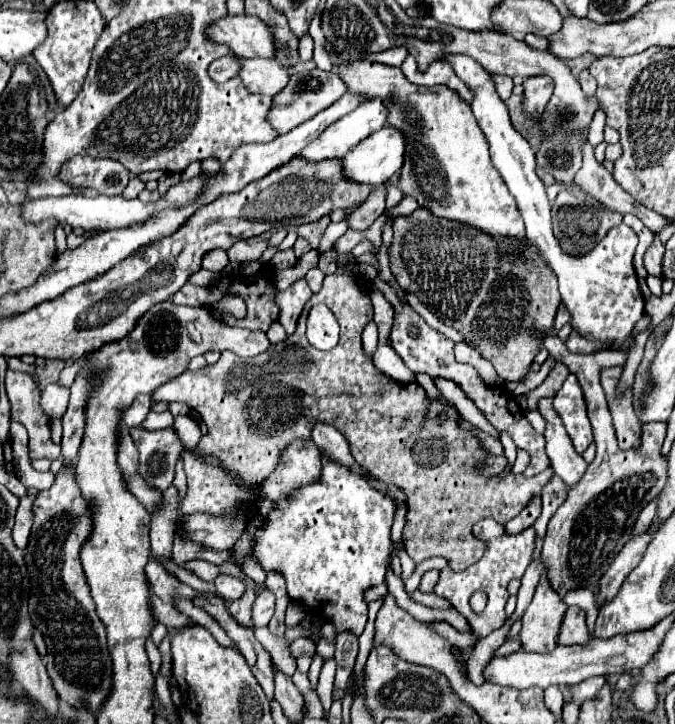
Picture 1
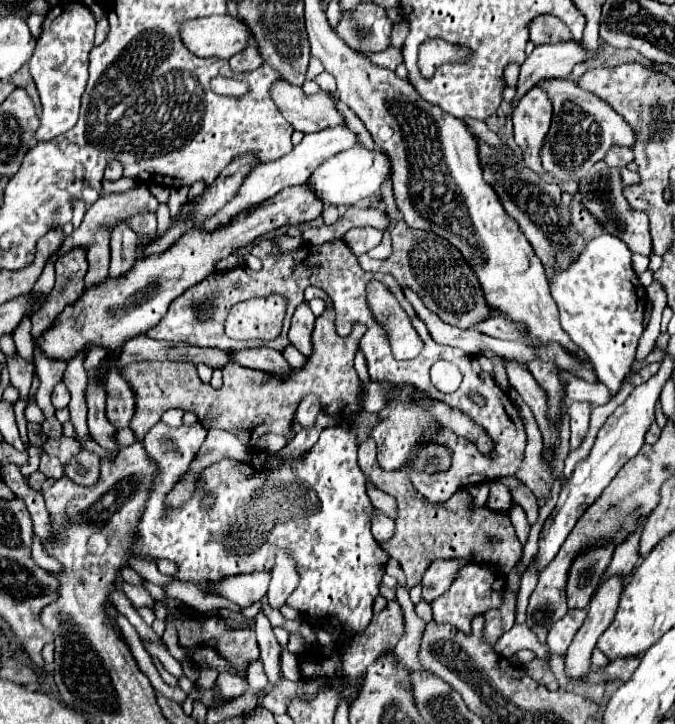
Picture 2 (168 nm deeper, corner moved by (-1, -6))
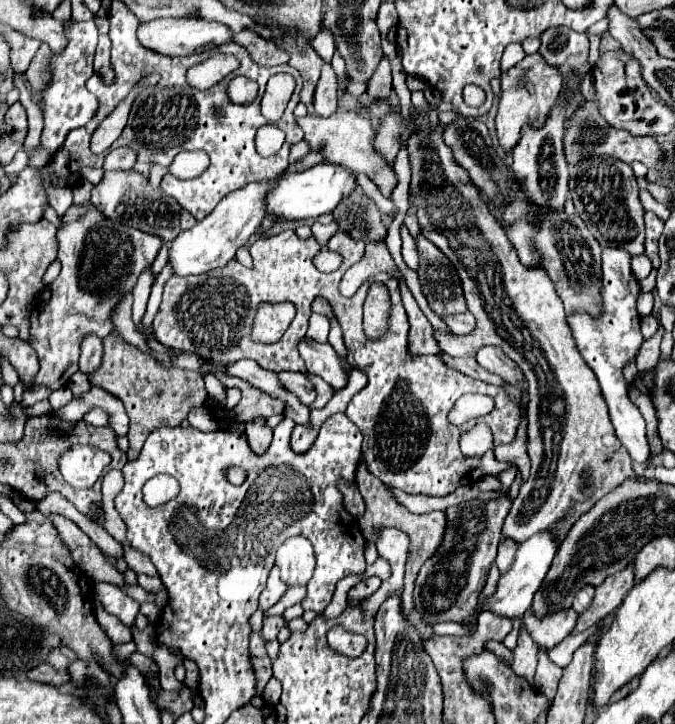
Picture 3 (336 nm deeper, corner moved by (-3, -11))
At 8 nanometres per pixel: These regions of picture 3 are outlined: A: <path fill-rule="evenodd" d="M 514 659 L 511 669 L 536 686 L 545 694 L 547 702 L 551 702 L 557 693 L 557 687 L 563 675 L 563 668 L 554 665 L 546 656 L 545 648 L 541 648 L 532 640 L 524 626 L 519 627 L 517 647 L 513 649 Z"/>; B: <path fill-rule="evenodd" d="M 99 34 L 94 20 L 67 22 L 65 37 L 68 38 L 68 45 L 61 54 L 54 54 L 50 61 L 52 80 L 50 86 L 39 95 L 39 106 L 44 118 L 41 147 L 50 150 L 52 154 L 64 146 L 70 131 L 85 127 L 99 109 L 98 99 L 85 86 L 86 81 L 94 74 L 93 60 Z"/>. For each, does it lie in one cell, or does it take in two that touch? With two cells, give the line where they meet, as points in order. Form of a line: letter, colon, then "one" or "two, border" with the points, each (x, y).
A: two, border (540, 647), (534, 673), (534, 684)
B: one

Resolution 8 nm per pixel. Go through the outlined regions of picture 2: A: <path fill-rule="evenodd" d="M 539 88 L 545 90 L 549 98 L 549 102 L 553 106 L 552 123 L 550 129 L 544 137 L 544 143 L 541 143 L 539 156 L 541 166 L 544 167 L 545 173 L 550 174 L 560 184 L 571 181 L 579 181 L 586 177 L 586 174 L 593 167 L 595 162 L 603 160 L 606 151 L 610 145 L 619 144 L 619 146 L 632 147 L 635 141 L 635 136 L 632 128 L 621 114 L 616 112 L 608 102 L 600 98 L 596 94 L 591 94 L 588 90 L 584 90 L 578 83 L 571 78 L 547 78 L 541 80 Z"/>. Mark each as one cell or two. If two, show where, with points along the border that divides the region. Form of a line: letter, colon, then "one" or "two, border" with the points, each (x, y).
A: one

